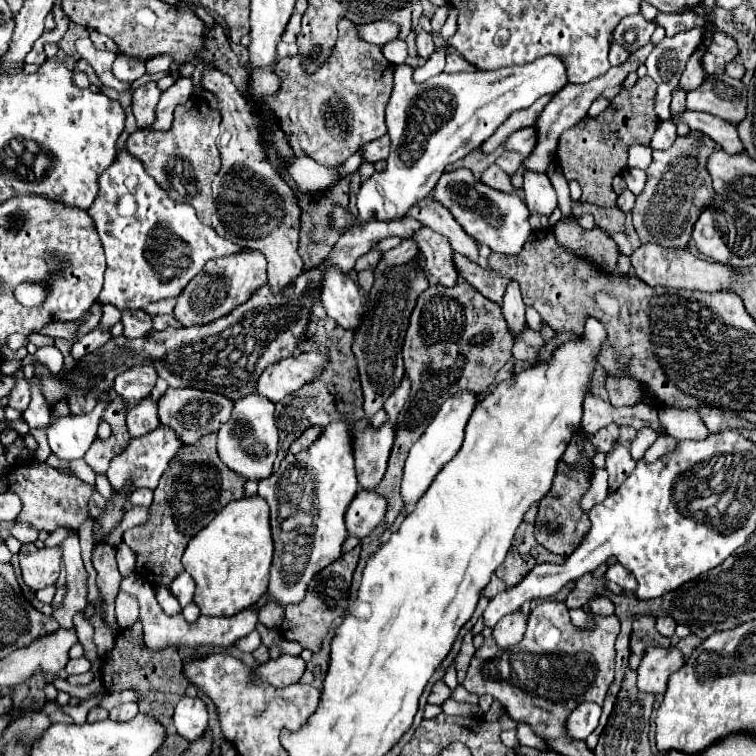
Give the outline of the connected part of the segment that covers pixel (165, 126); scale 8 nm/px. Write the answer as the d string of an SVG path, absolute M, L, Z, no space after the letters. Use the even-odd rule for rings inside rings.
M189 77L179 79L173 87L161 93L161 101L157 103L157 121L153 121L153 131L169 131L173 123L173 111L177 105L185 103L193 93L193 83Z

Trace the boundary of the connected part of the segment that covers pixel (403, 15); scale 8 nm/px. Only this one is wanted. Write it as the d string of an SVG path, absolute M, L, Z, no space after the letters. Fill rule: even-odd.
M405 5L405 9L393 13L391 21L395 21L401 27L401 37L407 37L411 33L411 5Z

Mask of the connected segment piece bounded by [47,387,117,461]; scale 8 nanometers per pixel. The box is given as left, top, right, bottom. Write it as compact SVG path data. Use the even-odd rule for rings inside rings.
M113 387L109 390L109 394L108 400L97 403L97 407L91 413L67 415L49 425L47 429L49 447L59 459L73 461L73 459L81 459L87 453L87 449L97 437L97 425L101 421L105 407L117 396Z

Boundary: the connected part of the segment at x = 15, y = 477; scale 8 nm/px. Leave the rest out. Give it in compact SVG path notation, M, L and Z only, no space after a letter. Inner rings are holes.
M31 461L29 465L11 467L11 471L7 473L7 479L9 479L9 489L15 491L23 501L23 511L19 519L31 523L37 531L43 531L43 529L53 531L55 527L61 527L61 525L69 525L77 529L89 517L87 501L93 489L81 479L77 479L75 475L63 475L57 469L49 467L47 463L39 465Z

